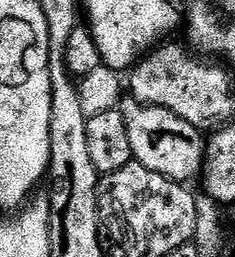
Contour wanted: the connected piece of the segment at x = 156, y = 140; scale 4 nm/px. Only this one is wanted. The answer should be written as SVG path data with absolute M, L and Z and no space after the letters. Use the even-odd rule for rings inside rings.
M135 99L125 100L122 112L126 119L126 131L130 131L130 147L135 164L181 183L192 183L195 177L197 180L201 176L206 148L206 137L201 130L162 107L143 105Z

